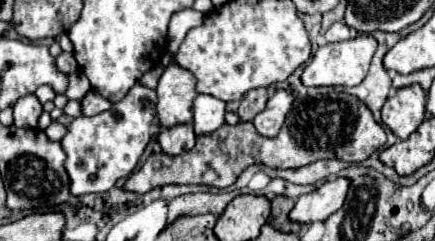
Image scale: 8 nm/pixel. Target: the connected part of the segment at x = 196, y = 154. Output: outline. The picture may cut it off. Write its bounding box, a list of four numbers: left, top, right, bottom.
[123,90,385,194]

